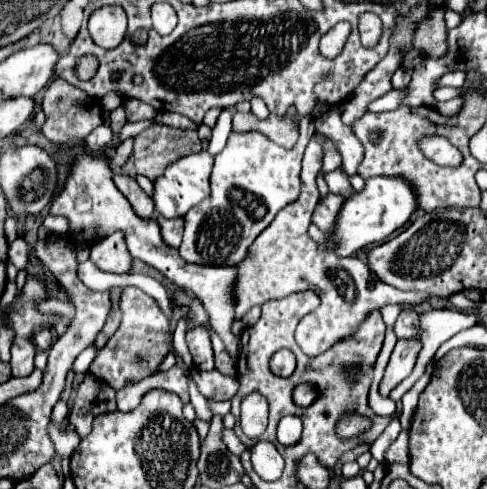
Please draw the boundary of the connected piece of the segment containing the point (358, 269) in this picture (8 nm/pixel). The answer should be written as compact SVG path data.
M311 138L303 156L301 196L293 204L283 208L283 212L279 212L279 216L275 216L275 220L271 222L271 228L265 228L259 234L259 240L251 244L245 260L237 266L237 280L233 284L235 320L241 320L253 306L261 306L267 300L277 300L291 293L313 288L319 294L321 304L317 310L307 314L295 330L295 340L307 356L319 356L325 350L333 348L337 342L351 338L373 310L381 310L387 304L415 308L435 298L425 292L401 292L397 288L391 288L389 284L377 280L369 272L367 264L357 256L337 258L329 250L319 248L309 238L307 226L311 224L311 212L319 202L317 174L321 166L323 148L315 138Z

